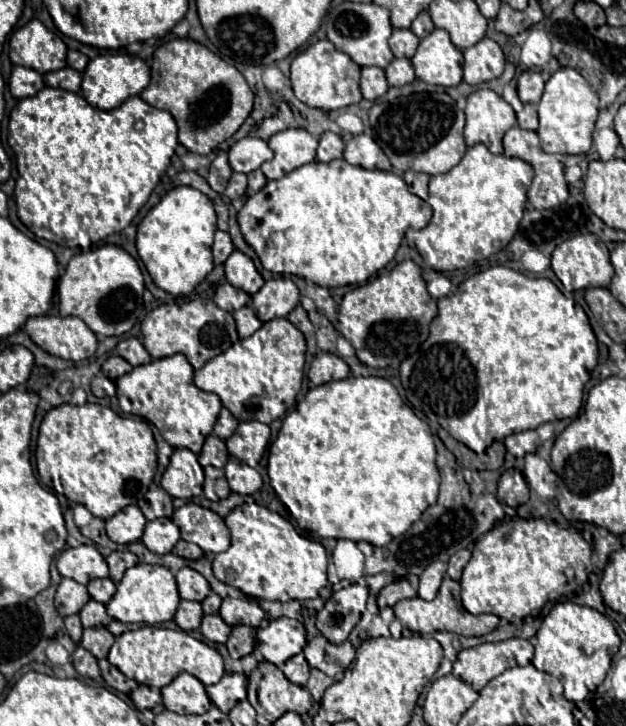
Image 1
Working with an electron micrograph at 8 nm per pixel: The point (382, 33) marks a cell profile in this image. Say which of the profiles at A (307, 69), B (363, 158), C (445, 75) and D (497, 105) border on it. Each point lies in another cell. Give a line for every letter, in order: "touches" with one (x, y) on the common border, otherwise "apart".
A: touches (344, 52)
B: apart
C: apart
D: apart

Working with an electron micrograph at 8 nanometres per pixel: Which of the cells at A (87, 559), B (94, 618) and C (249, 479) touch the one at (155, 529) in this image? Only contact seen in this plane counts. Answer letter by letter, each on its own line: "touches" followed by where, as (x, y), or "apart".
A: apart
B: apart
C: apart

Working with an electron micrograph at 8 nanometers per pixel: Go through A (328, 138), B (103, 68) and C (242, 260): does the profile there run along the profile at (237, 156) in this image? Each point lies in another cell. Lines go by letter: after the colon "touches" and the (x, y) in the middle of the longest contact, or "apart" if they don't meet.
A: apart
B: apart
C: apart

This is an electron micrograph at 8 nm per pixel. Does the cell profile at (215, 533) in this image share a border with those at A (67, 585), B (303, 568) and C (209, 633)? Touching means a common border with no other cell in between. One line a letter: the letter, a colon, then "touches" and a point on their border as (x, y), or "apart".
A: apart
B: touches (229, 538)
C: apart

